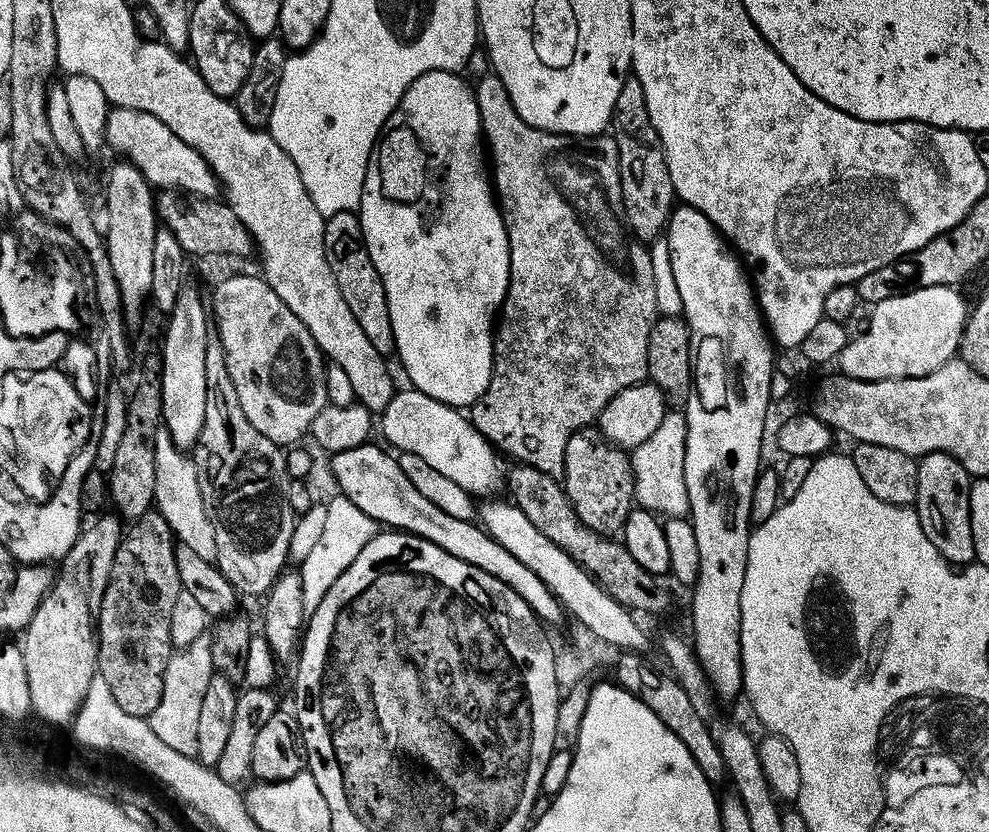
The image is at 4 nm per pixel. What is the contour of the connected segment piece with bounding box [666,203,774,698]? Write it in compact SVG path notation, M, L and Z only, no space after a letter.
M686 203L673 207L668 218L666 239L670 262L674 266L674 282L678 282L678 294L682 294L682 316L694 341L694 391L682 408L686 418L686 494L700 563L700 572L690 588L692 632L696 635L694 647L717 697L739 697L744 687L744 667L740 664L740 599L748 561L752 495L762 471L760 439L764 436L764 423L768 420L768 402L773 399L773 345L760 305L756 302L753 285L741 261L730 251L724 237L712 225L710 218L706 218L706 214Z

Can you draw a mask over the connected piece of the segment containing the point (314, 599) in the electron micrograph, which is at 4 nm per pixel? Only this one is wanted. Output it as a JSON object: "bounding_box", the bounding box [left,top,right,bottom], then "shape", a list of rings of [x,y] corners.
{"bounding_box":[298,494,378,614],"shape":[[[337,494],[327,501],[327,519],[323,527],[322,538],[315,544],[306,558],[299,563],[298,571],[302,578],[302,600],[305,613],[311,614],[318,608],[326,591],[345,572],[346,567],[361,553],[366,542],[373,539],[378,526],[369,515],[354,506],[343,494]]]}

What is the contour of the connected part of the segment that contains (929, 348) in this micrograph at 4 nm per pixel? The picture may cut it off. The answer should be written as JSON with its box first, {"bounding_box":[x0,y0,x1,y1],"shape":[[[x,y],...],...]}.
{"bounding_box":[838,287,968,380],"shape":[[[922,287],[901,296],[886,298],[871,309],[868,329],[861,336],[853,335],[838,357],[839,371],[855,380],[900,380],[904,376],[925,376],[953,359],[967,320],[968,305],[955,287]]]}

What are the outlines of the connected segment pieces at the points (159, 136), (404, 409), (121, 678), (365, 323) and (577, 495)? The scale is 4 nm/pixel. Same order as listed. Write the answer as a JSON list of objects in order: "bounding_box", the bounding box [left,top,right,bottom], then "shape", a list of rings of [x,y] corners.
[{"bounding_box":[105,107,218,197],"shape":[[[113,107],[108,114],[105,143],[144,171],[153,185],[164,190],[179,190],[193,196],[215,197],[218,181],[212,168],[194,146],[182,142],[170,126],[145,111]]]},{"bounding_box":[378,389,504,495],"shape":[[[405,389],[395,391],[380,414],[382,420],[380,422],[379,419],[378,426],[379,429],[381,426],[385,438],[393,445],[390,446],[400,452],[417,454],[434,470],[473,495],[499,493],[496,491],[503,487],[504,468],[500,466],[495,447],[459,409],[440,403],[416,389]]]},{"bounding_box":[94,510,182,717],"shape":[[[149,510],[146,514],[142,514],[138,519],[131,521],[127,525],[126,531],[121,535],[120,545],[114,554],[114,566],[110,570],[110,578],[106,582],[106,590],[102,594],[102,602],[100,610],[94,620],[94,627],[98,637],[96,646],[96,667],[98,674],[102,678],[106,678],[106,686],[110,688],[110,694],[114,696],[114,702],[118,706],[122,706],[122,710],[126,710],[126,714],[134,714],[135,716],[149,717],[154,710],[158,710],[158,702],[162,699],[163,678],[166,674],[167,663],[174,653],[174,647],[171,642],[170,634],[170,616],[173,613],[174,602],[178,599],[178,594],[182,590],[180,587],[180,579],[178,578],[178,562],[176,561],[177,541],[172,534],[172,527],[166,522],[166,518],[162,518],[162,514],[155,510]]]},{"bounding_box":[324,212,396,357],"shape":[[[356,212],[334,214],[325,219],[324,249],[326,262],[330,262],[330,270],[338,282],[338,290],[342,290],[346,306],[350,306],[350,314],[354,314],[358,326],[362,326],[366,333],[366,338],[370,338],[370,346],[374,346],[374,350],[378,350],[381,356],[391,357],[395,353],[396,343],[394,326],[390,326],[390,306],[386,302],[382,278],[378,270],[374,270],[374,262],[370,262],[366,238],[362,234],[362,222]]]},{"bounding_box":[562,427,634,537],"shape":[[[599,427],[579,428],[566,442],[566,462],[562,477],[564,493],[574,506],[574,514],[599,536],[615,537],[634,507],[632,461],[625,449],[617,448],[601,433]]]}]

